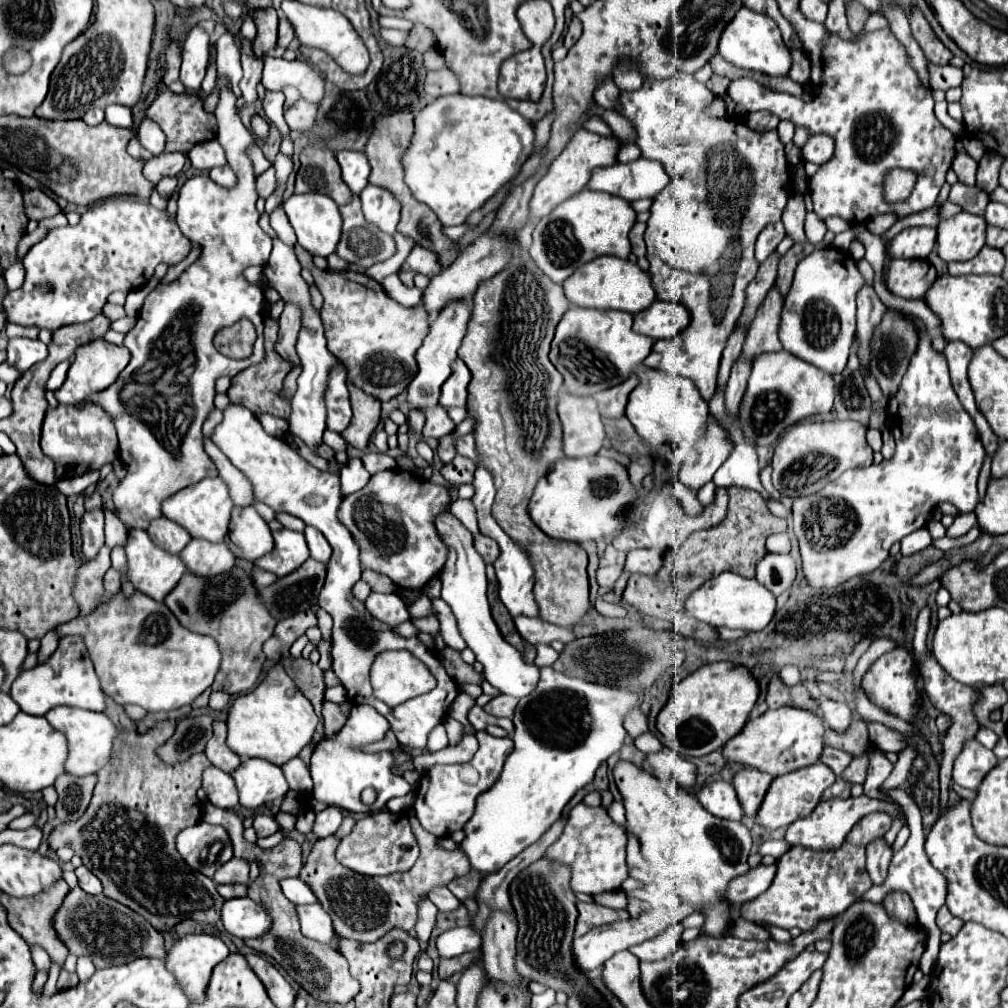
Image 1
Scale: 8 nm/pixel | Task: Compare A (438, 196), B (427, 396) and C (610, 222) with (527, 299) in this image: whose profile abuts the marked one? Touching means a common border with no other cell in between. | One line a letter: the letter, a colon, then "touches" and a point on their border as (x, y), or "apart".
A: apart
B: touches (466, 329)
C: touches (544, 272)

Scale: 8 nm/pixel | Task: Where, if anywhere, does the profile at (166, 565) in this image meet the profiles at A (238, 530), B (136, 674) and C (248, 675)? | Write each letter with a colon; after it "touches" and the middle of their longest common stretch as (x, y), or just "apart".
A: apart
B: touches (149, 596)
C: touches (174, 587)

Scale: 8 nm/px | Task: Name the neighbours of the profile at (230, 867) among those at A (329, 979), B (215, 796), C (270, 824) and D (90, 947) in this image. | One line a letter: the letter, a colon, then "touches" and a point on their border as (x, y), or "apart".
A: touches (241, 858)
B: apart
C: apart
D: apart

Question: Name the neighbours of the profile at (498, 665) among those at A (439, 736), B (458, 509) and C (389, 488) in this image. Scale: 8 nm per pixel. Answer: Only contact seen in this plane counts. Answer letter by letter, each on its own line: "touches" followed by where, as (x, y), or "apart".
A: apart
B: touches (461, 522)
C: touches (440, 538)

